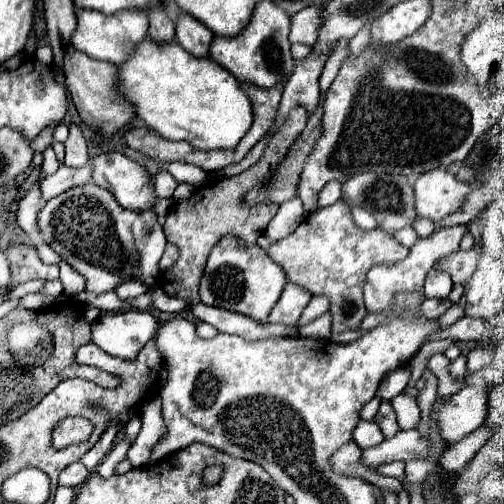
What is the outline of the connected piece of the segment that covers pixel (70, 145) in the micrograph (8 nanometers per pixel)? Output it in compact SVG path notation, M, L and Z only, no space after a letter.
M70 124L68 128L70 128L70 136L66 140L66 162L64 164L70 168L82 168L90 160L86 138L84 138L80 126Z

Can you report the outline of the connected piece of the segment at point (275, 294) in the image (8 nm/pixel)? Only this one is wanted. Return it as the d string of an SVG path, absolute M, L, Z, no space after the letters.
M226 236L210 254L200 284L200 300L230 312L250 316L260 324L268 324L268 314L278 302L286 284L284 270L260 246L244 246Z

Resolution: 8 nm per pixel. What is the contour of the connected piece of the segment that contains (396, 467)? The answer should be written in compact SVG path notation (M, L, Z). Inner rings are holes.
M392 462L392 464L388 464L388 466L386 466L386 472L382 472L382 474L400 478L400 482L404 484L404 488L408 488L408 486L406 486L406 480L404 480L404 464L402 464L402 462Z

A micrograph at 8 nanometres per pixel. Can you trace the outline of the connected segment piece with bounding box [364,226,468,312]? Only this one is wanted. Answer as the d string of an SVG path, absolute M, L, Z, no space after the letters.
M452 226L452 228L438 228L436 232L432 232L426 238L418 238L416 244L412 246L410 254L394 264L376 264L368 270L366 276L366 284L364 284L364 304L368 312L382 312L388 310L392 306L394 294L404 290L404 292L414 292L420 290L424 286L424 278L428 274L428 270L434 266L436 260L440 260L442 256L448 256L452 252L458 250L462 236L468 232L468 226Z

